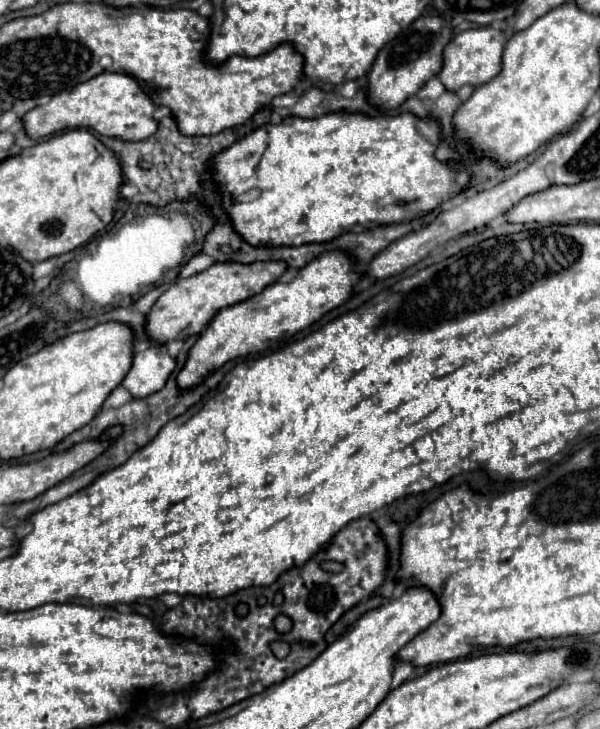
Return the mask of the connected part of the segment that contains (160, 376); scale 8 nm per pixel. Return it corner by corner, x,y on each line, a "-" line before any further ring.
152,344
148,350
138,352
134,356
134,364
132,364
130,372
126,374
122,386
128,388
134,398
146,398
146,396
164,388
168,376
174,372
174,368
176,368
176,358
168,354
168,346
166,344

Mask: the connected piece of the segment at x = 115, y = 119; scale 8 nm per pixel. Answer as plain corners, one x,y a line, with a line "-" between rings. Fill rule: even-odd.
102,72
88,82
82,82
70,90
62,90
44,106
36,106
24,116
26,134
34,140
50,136
68,128
94,128
104,136
116,136
122,140
146,140
156,134
156,104
146,94
138,80
128,74

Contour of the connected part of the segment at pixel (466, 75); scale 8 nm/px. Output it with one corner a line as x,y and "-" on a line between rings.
480,26
466,32
460,32
452,38
452,42
444,50
444,66
440,70
440,78
448,90
460,90
464,84
480,86
488,80
492,80
502,70
502,54
506,46
506,32
502,28
494,26

